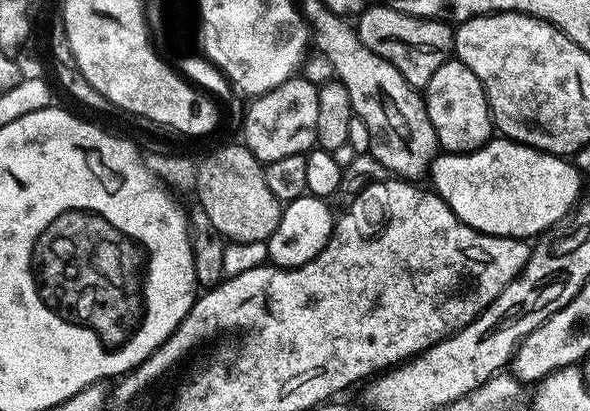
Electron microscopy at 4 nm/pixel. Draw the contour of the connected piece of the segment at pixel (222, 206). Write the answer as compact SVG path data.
M243 143L225 145L198 162L194 192L198 206L228 242L267 241L278 228L283 204L268 188L264 166Z

